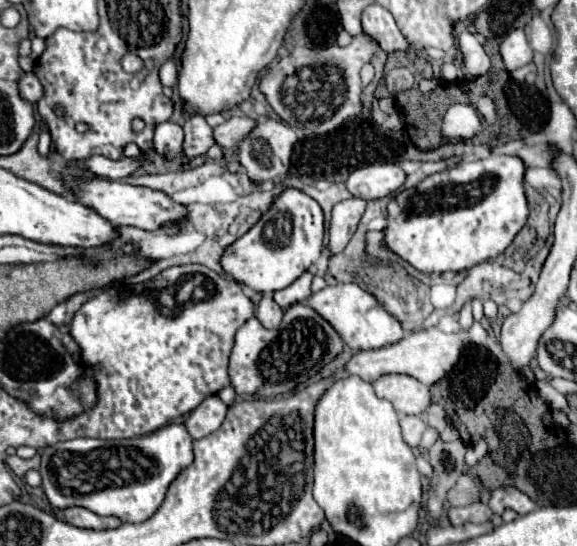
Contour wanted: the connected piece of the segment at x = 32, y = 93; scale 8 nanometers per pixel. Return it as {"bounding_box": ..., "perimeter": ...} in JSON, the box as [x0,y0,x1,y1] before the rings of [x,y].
{"bounding_box":[17,72,43,102],"perimeter":[[[25,72],[19,82],[17,82],[17,88],[19,88],[19,94],[23,100],[29,100],[29,102],[37,102],[41,96],[43,96],[43,86],[39,84],[39,80],[35,78],[35,74],[31,72]]]}

